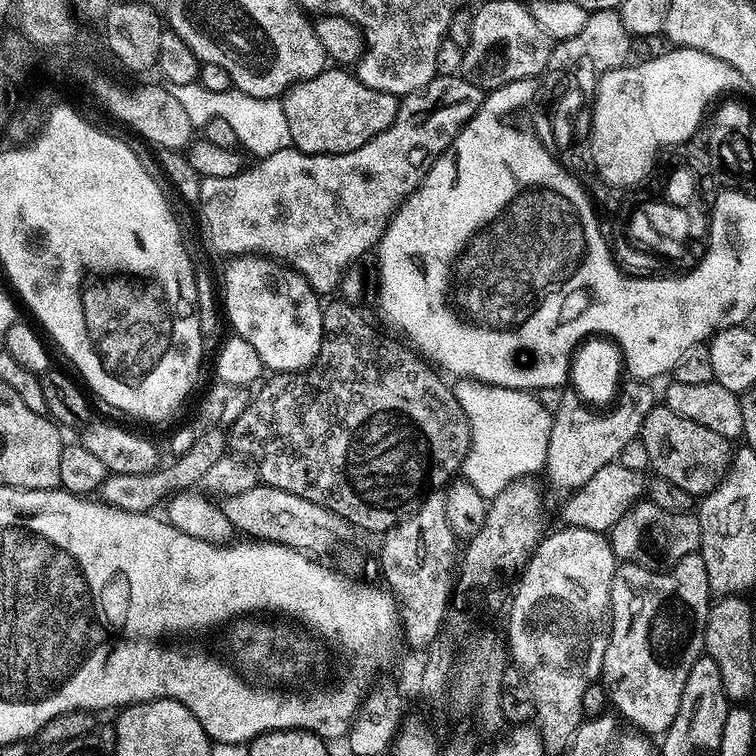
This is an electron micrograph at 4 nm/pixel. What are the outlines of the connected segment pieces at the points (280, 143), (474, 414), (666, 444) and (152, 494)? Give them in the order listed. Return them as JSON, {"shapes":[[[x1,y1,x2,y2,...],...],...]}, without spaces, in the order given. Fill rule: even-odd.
{"shapes":[[[198,82,186,86,171,86,170,91,186,109,193,126,203,126,206,122,214,122,214,118,222,118,232,127,234,134,238,134,239,147,245,153,253,152,256,158,278,154,278,150,292,144,290,122,286,122,286,110,279,99,254,98,234,87,217,94,214,90,206,90,206,86]],[[461,379,457,384,460,385,455,385,456,397,472,427,472,449,464,459,463,479,474,486,478,494,491,498,502,494,502,490,518,480,532,478,535,472,543,473,546,450,550,446,553,413,547,412,531,391,522,388,499,388,493,384,478,384,466,379]],[[654,406,646,414,638,438,646,446,651,471,656,471,659,479,682,486,694,498,714,491,726,474,733,454,730,442,722,434,714,434,714,430,706,430,706,426,698,426,698,422,690,422,690,418,682,418,663,406]],[[227,428,218,430,208,430,202,434,197,433,186,454,173,459,172,464,163,465,148,475,118,475,111,473,100,489,101,499,105,505,111,508,122,509,130,513,149,513,159,501,160,503,167,497,178,492,189,491,197,487,208,472,227,451]]]}

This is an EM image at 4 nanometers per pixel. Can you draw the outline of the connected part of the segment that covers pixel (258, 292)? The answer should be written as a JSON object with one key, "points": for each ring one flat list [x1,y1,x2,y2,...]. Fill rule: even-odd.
{"points":[[252,256,249,258,236,258,231,261,232,264,224,272,224,292,222,288,222,312,228,320,232,323,231,331,235,335,246,338,246,342,250,342,250,346,254,346,254,350,258,350,258,358,262,358,265,369,272,374,300,374,305,370,312,367,316,363,316,356,320,353,320,344,324,340,324,308,322,303,320,304,321,297,316,293,308,283,302,279,301,276,297,275,296,272,290,268,283,266,277,266,271,261]]}

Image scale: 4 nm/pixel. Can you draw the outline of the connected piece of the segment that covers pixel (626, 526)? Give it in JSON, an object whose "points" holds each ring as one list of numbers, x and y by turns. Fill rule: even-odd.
{"points":[[637,502,610,529,612,552,617,561,637,564,651,572,670,572,682,558,700,547,700,522,692,514,667,512,651,502]]}

